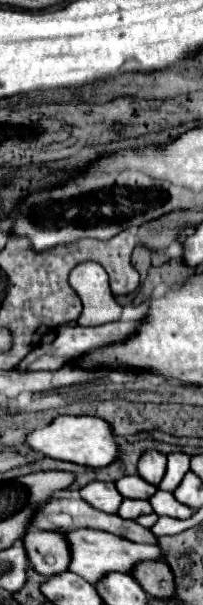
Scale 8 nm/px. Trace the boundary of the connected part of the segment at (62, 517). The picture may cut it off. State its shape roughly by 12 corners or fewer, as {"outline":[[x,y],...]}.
{"outline":[[50,499],[30,529],[74,531],[80,527],[156,543],[150,529],[102,513],[84,499]]}

